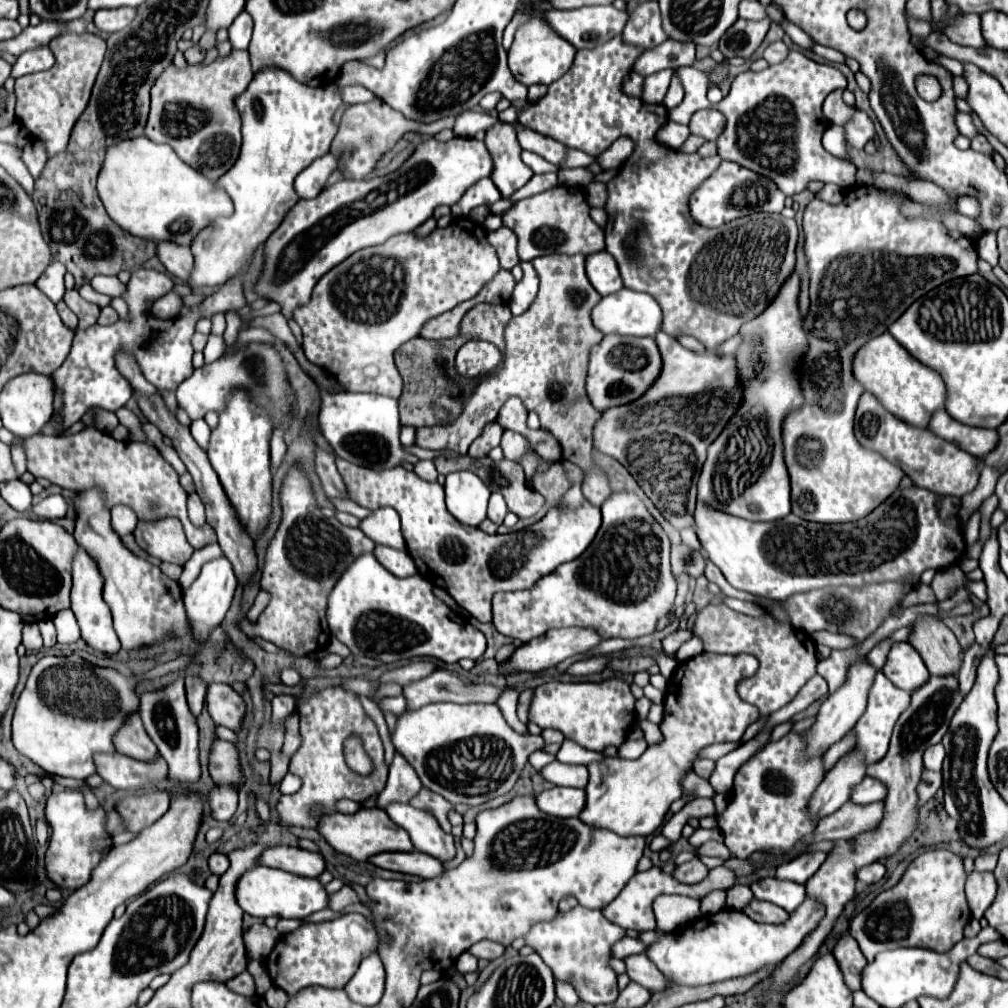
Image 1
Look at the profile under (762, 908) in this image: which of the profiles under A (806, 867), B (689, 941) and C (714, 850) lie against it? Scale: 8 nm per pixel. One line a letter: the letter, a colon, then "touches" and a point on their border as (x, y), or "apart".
A: apart
B: touches (764, 922)
C: apart

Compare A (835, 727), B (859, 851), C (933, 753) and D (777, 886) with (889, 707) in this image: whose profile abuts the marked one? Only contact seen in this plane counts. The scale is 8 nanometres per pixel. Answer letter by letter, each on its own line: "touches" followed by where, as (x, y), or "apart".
A: touches (867, 699)
B: touches (892, 731)
C: apart
D: apart

